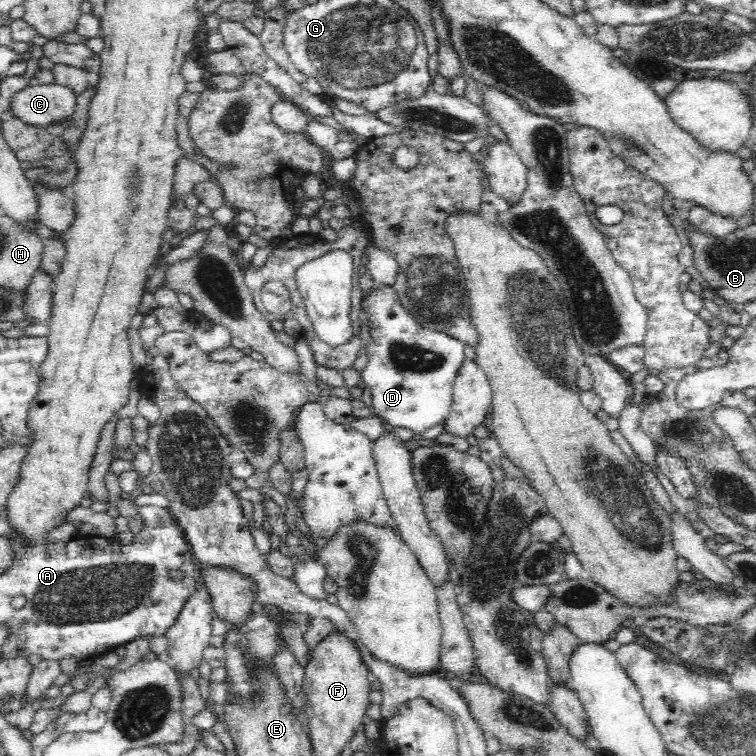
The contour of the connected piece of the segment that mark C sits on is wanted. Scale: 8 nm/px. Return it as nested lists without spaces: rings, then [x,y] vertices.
[[[31,83],[12,98],[10,111],[26,124],[48,127],[69,120],[76,110],[76,93],[56,83]]]

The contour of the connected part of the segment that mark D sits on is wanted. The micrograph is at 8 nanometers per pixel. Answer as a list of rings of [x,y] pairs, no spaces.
[[[380,285],[361,298],[362,320],[368,322],[370,340],[366,344],[366,366],[362,368],[362,383],[372,391],[370,410],[389,426],[406,428],[416,438],[429,428],[446,421],[453,404],[453,382],[458,368],[465,360],[464,344],[460,339],[422,325],[402,305],[398,291],[393,285]]]

